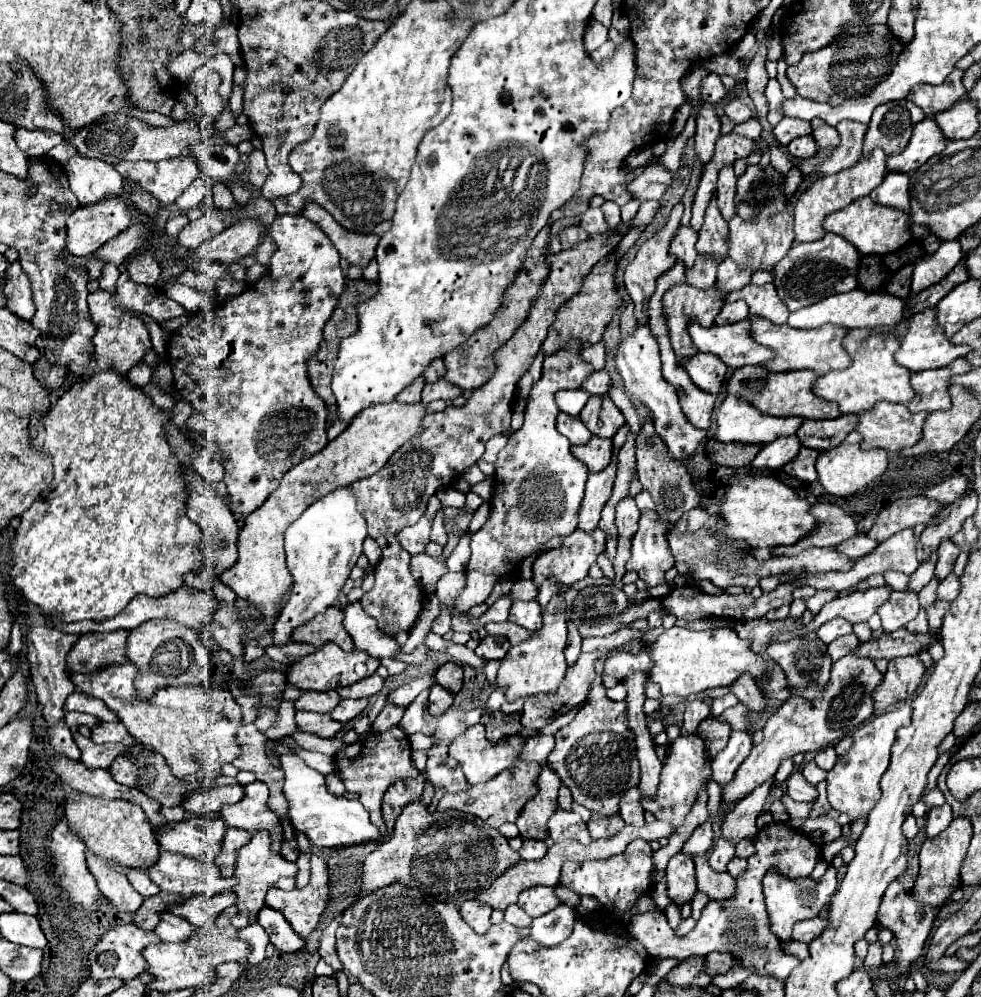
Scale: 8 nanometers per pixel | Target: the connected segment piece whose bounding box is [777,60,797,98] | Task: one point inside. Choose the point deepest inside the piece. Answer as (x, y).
(788, 91)

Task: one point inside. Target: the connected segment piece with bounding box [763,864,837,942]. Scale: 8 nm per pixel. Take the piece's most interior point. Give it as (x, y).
(788, 901)

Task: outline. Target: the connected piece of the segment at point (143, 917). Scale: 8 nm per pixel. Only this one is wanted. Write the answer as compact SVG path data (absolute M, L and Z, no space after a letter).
M159 892L157 896L151 896L147 898L141 908L133 914L135 918L135 924L143 930L153 930L159 922L159 912L163 912L169 904L175 904L179 902L181 896L179 894L169 894L169 892Z

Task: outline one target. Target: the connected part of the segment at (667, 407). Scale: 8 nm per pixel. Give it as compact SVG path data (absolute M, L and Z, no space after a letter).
M637 324L629 336L623 336L615 348L615 366L623 378L623 388L629 396L637 398L653 416L653 424L657 434L663 438L665 446L673 454L673 458L687 458L695 452L697 444L705 438L705 430L693 428L681 412L677 392L671 384L665 384L661 376L661 360L659 360L659 346L653 338L651 330L643 324Z

